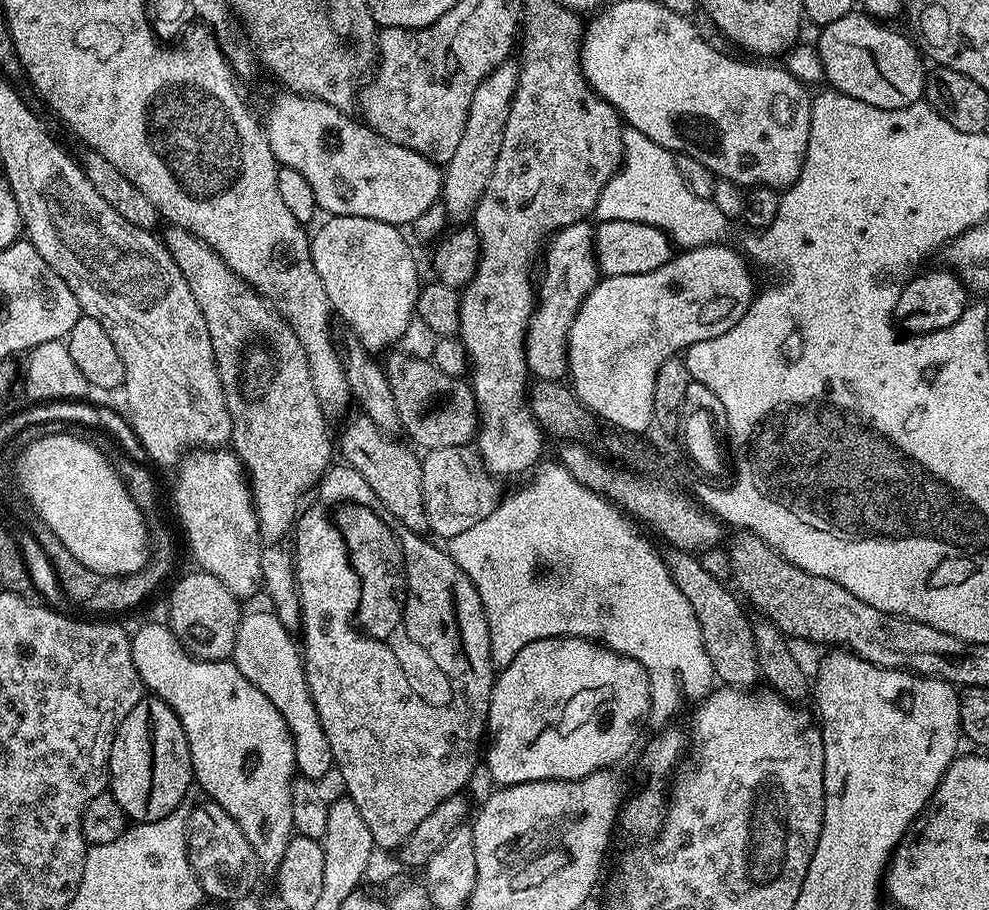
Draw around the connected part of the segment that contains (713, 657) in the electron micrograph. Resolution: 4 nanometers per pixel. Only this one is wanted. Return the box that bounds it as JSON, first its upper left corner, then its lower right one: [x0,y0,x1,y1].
[663,547,760,689]

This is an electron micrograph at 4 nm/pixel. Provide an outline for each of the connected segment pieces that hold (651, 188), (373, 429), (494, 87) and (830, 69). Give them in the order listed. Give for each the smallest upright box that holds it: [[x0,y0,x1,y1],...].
[[596,127,730,249],[338,414,428,534],[442,58,519,225],[814,10,926,110]]

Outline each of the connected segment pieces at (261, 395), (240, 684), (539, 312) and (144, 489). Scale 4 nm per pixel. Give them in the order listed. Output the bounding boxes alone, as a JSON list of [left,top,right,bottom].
[[162,226,334,630],[132,623,297,869],[524,220,601,381],[70,424,172,612]]

